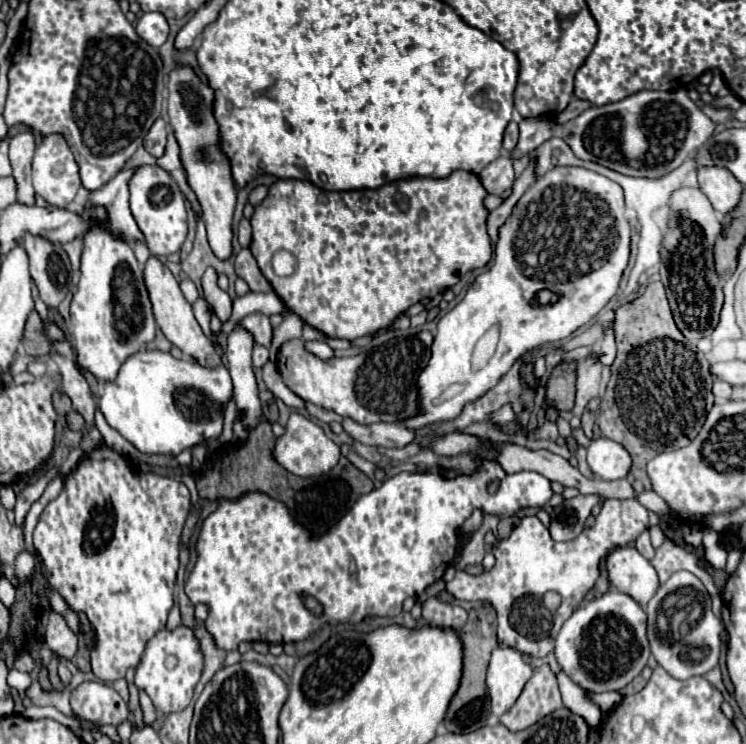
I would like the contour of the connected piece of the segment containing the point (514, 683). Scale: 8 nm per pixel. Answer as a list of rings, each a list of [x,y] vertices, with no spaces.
[[[510,647],[492,651],[486,671],[486,687],[494,717],[500,717],[514,705],[530,677],[532,667],[522,659],[522,653]]]

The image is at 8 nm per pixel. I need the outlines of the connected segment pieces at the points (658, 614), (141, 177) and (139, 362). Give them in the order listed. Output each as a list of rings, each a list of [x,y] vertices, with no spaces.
[[[678,571],[666,583],[662,583],[648,601],[646,615],[650,651],[658,665],[672,677],[690,679],[694,675],[704,675],[718,665],[722,647],[720,631],[724,629],[724,623],[714,617],[706,587],[690,571]]]
[[[142,165],[130,179],[130,209],[152,255],[180,251],[188,233],[188,207],[176,181],[156,165]]]
[[[142,349],[130,355],[114,381],[104,383],[98,409],[106,423],[130,441],[140,453],[178,455],[202,439],[218,443],[224,407],[232,397],[226,369],[206,369],[190,359],[174,359],[164,351]]]

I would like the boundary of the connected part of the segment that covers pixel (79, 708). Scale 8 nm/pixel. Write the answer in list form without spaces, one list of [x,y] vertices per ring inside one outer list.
[[[88,681],[74,689],[70,703],[76,715],[90,721],[116,727],[128,719],[128,707],[122,697],[112,687],[98,681]]]

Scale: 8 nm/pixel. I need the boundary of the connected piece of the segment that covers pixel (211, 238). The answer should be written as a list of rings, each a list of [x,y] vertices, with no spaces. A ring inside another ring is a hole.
[[[174,67],[168,73],[168,117],[180,145],[180,161],[188,185],[202,207],[202,221],[208,229],[208,243],[218,259],[232,255],[232,215],[236,207],[236,185],[230,173],[230,161],[220,149],[220,129],[214,119],[214,91],[198,79],[192,67]]]

